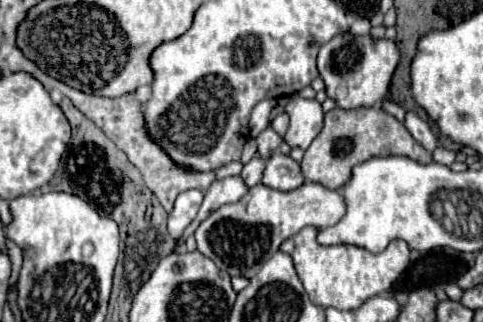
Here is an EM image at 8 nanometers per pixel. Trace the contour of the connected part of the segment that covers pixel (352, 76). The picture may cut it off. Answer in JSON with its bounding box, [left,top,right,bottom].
[316,31,400,109]

